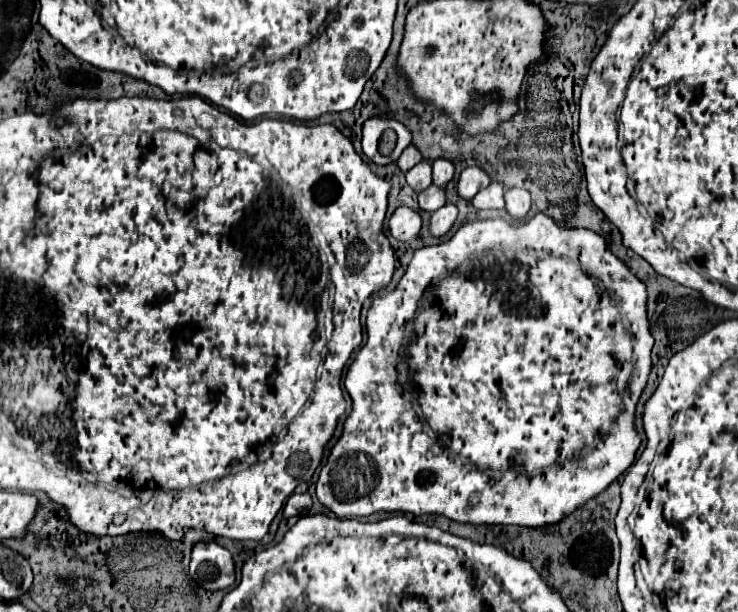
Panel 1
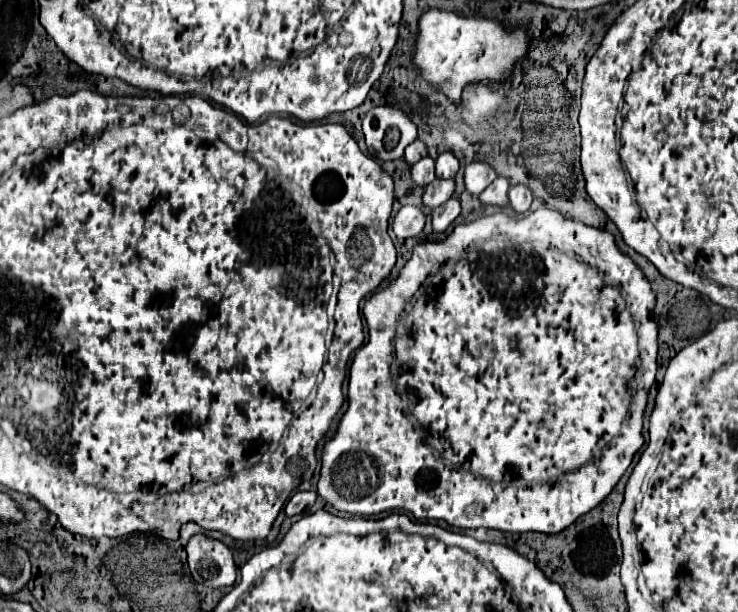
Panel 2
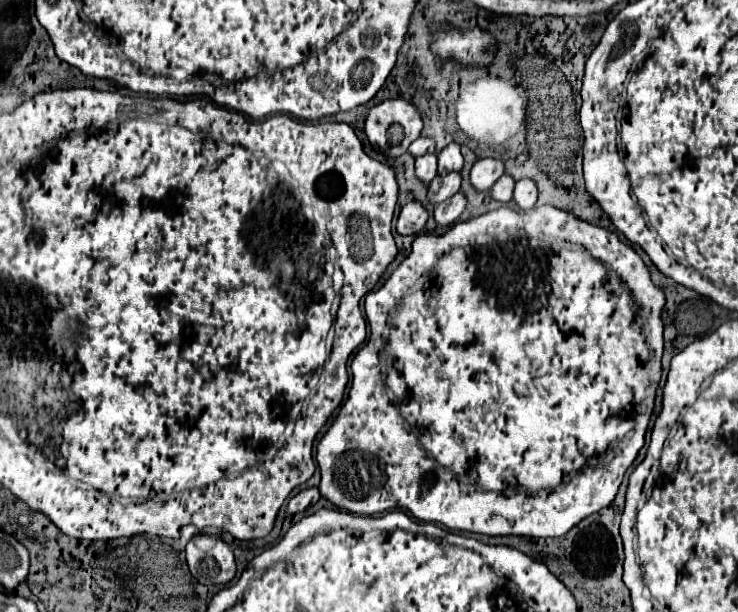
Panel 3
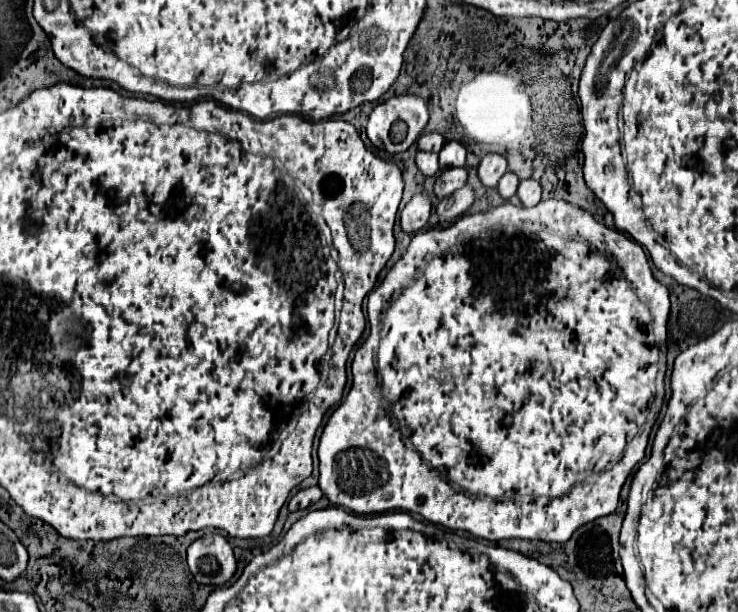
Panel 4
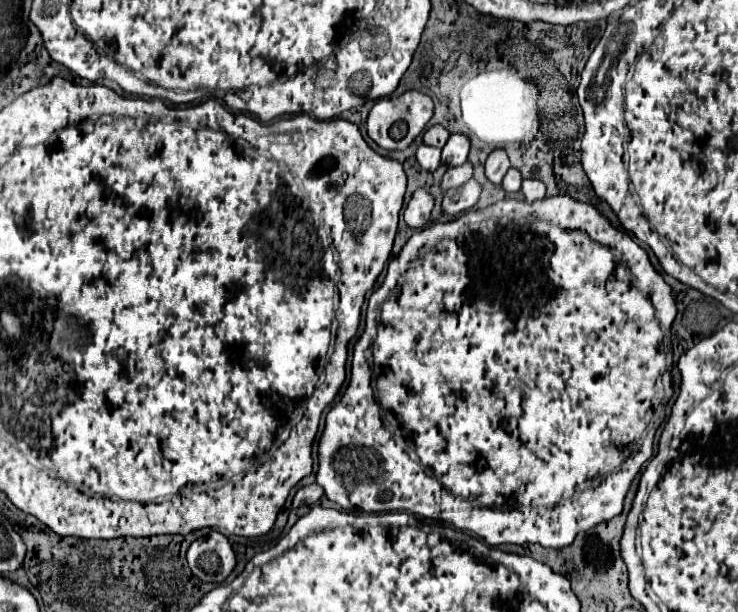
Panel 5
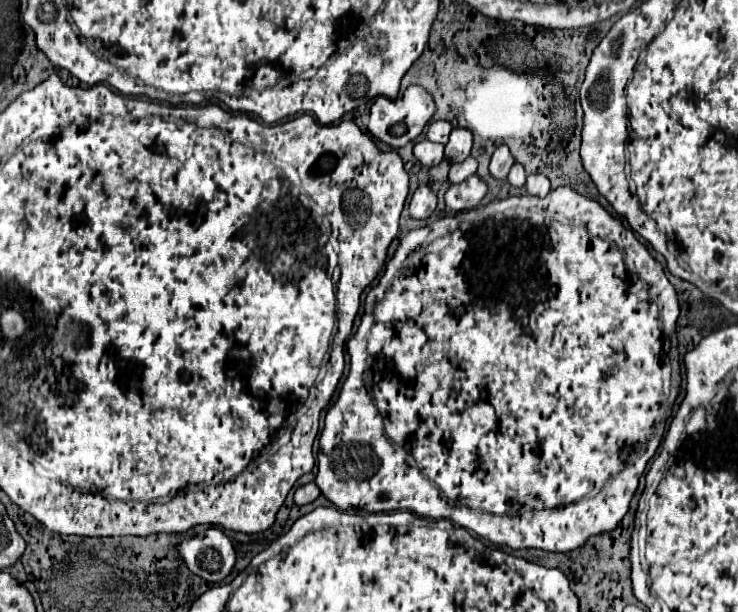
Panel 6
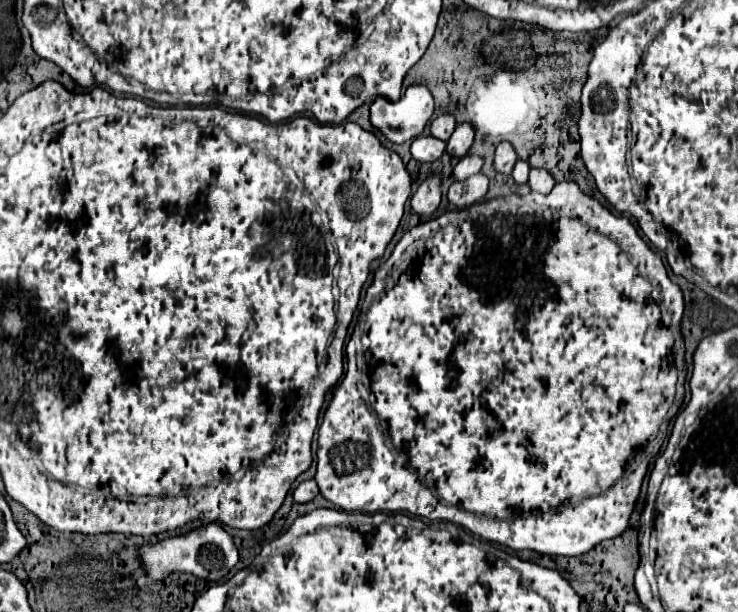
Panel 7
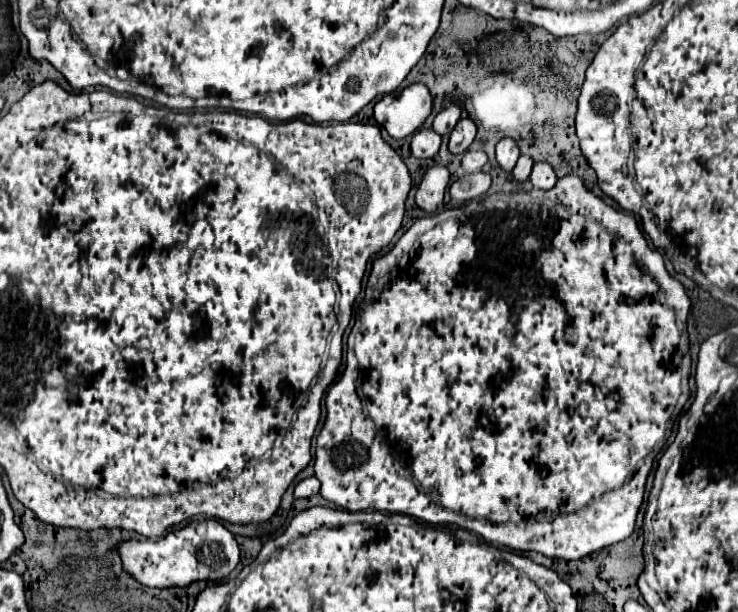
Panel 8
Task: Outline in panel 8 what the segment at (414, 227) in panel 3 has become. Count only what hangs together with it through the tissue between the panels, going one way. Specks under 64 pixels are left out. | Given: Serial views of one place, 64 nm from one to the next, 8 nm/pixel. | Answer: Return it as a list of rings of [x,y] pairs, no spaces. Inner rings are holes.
[[[436,164],[436,166],[428,168],[416,190],[418,208],[422,208],[424,212],[434,212],[444,200],[448,182],[450,182],[450,172],[446,166]]]

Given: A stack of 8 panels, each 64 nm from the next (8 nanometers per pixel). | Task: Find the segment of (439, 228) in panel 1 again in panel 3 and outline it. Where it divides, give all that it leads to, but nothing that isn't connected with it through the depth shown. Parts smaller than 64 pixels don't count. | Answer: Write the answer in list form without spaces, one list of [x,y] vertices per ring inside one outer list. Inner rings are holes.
[[[458,192],[434,208],[434,218],[440,226],[448,226],[458,220],[458,216],[464,212],[464,208],[466,208],[466,196],[462,192]]]

